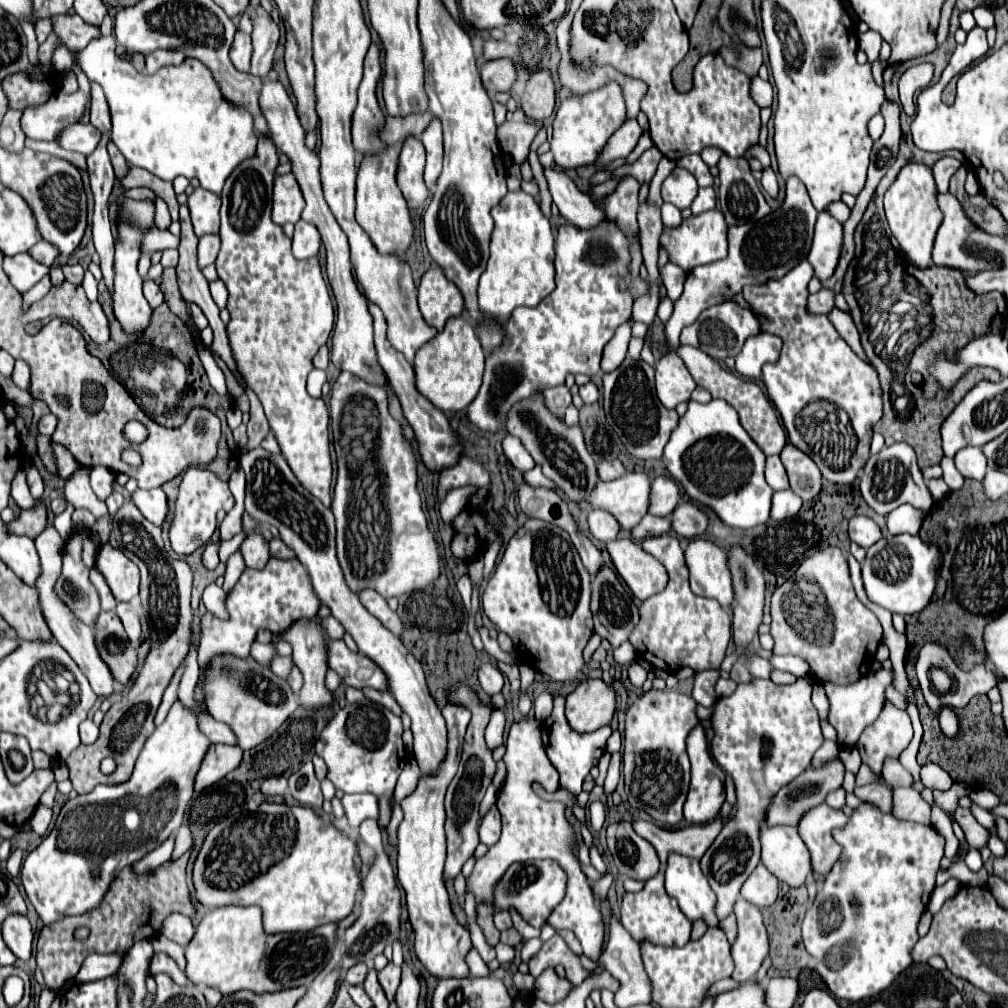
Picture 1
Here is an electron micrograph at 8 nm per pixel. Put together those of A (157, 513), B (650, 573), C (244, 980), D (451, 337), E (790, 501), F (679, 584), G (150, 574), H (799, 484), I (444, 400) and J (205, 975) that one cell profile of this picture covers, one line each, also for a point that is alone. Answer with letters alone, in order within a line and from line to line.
A
B
C J
D I
E
F
G
H

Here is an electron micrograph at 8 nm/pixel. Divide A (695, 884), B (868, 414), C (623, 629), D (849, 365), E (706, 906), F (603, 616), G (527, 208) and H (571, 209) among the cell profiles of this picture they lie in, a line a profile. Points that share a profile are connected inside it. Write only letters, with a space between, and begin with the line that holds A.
A E
B D
C F
G
H

